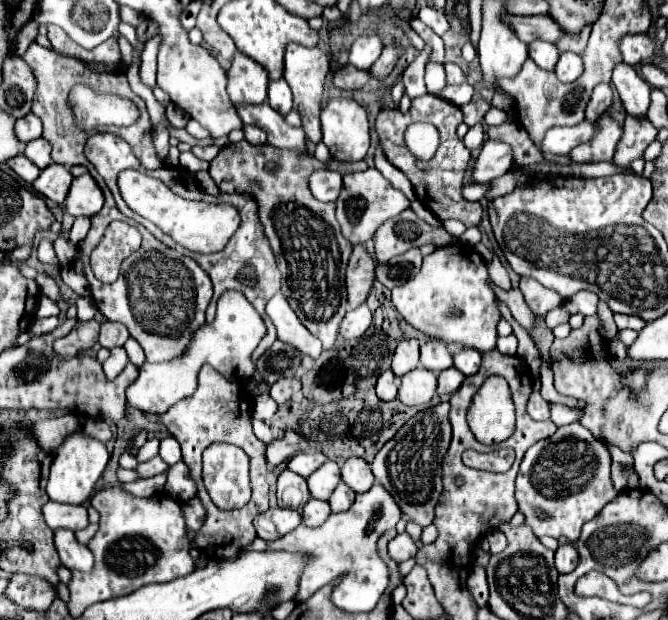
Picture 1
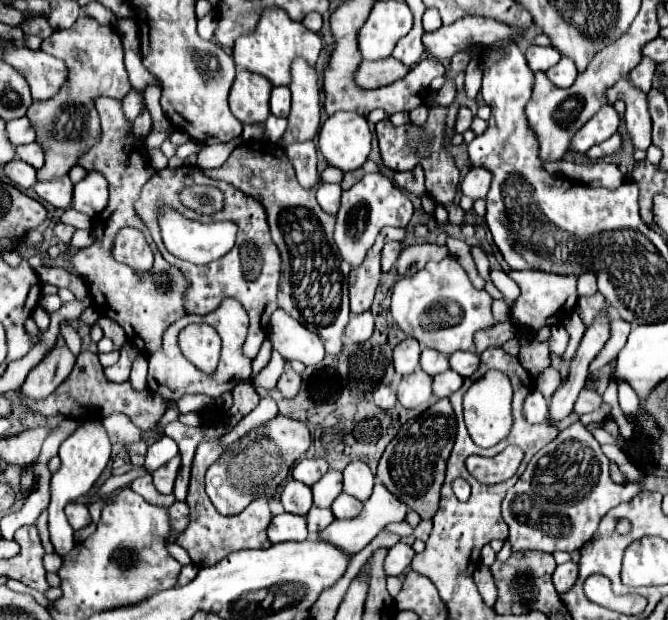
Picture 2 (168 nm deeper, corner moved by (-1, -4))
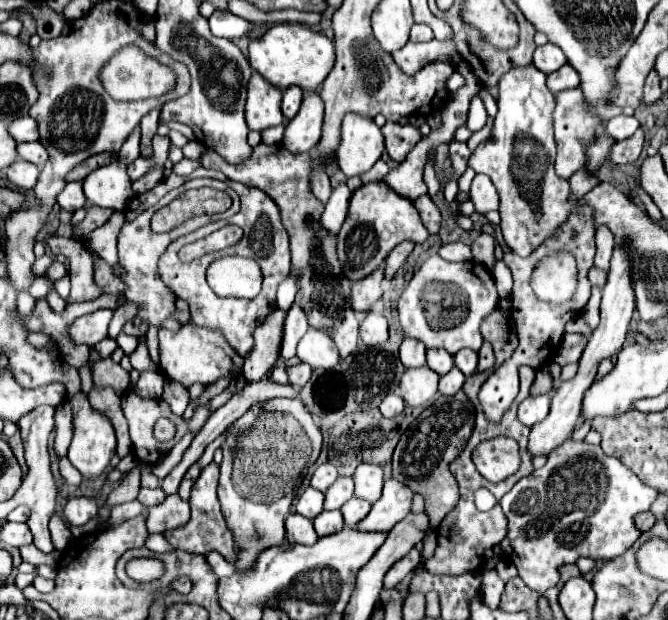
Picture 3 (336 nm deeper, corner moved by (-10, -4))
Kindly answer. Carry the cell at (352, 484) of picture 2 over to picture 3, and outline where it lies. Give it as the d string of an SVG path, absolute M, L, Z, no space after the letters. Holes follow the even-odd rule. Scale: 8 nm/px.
M360 464L354 472L356 496L374 504L382 492L382 468L374 464Z

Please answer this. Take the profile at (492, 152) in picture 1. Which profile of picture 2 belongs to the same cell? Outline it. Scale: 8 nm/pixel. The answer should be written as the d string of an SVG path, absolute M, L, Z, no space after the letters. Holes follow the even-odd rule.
M471 168L461 180L461 192L473 200L485 198L491 184L491 172L487 168Z

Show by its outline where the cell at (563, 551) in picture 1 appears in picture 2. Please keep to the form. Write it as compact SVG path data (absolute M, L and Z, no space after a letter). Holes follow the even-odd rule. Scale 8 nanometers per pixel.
M573 562L557 566L553 572L553 584L555 584L555 590L559 596L567 594L567 590L571 590L575 586L575 580L577 580L577 564L573 564Z

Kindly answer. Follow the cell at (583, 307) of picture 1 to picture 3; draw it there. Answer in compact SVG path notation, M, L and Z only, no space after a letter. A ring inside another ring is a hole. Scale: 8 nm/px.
M598 228L596 230L596 258L594 258L594 266L598 270L608 272L612 252L614 252L614 236L612 236L612 232L608 232L608 228Z

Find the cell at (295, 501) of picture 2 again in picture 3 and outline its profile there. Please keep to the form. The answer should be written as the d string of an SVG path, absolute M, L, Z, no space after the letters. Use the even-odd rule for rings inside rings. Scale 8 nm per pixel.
M308 486L296 502L296 512L314 520L322 512L322 500L324 500L324 494L314 490L312 486Z

